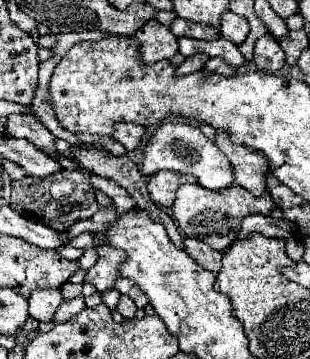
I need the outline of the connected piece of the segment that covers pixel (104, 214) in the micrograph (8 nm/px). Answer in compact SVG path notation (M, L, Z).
M111 201L111 209L99 208L99 212L96 212L91 218L97 223L108 223L112 222L116 217L116 210L113 201Z

